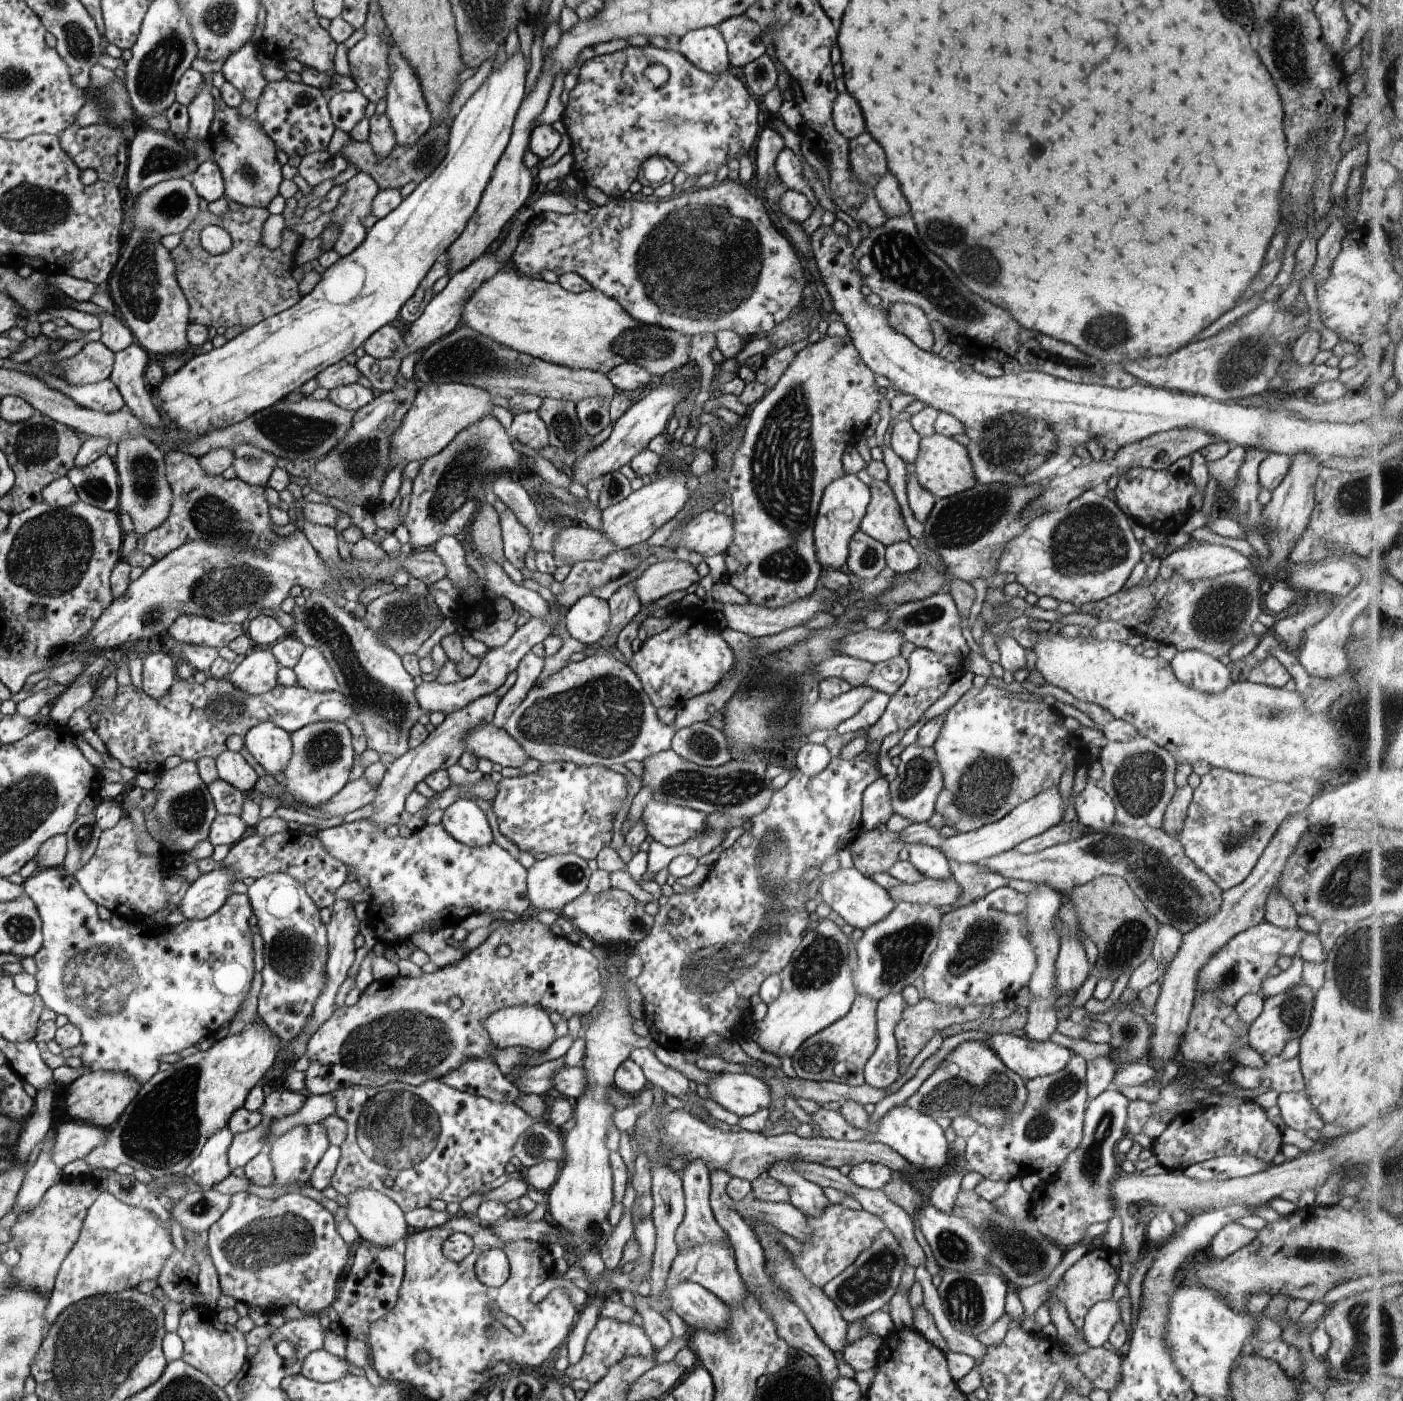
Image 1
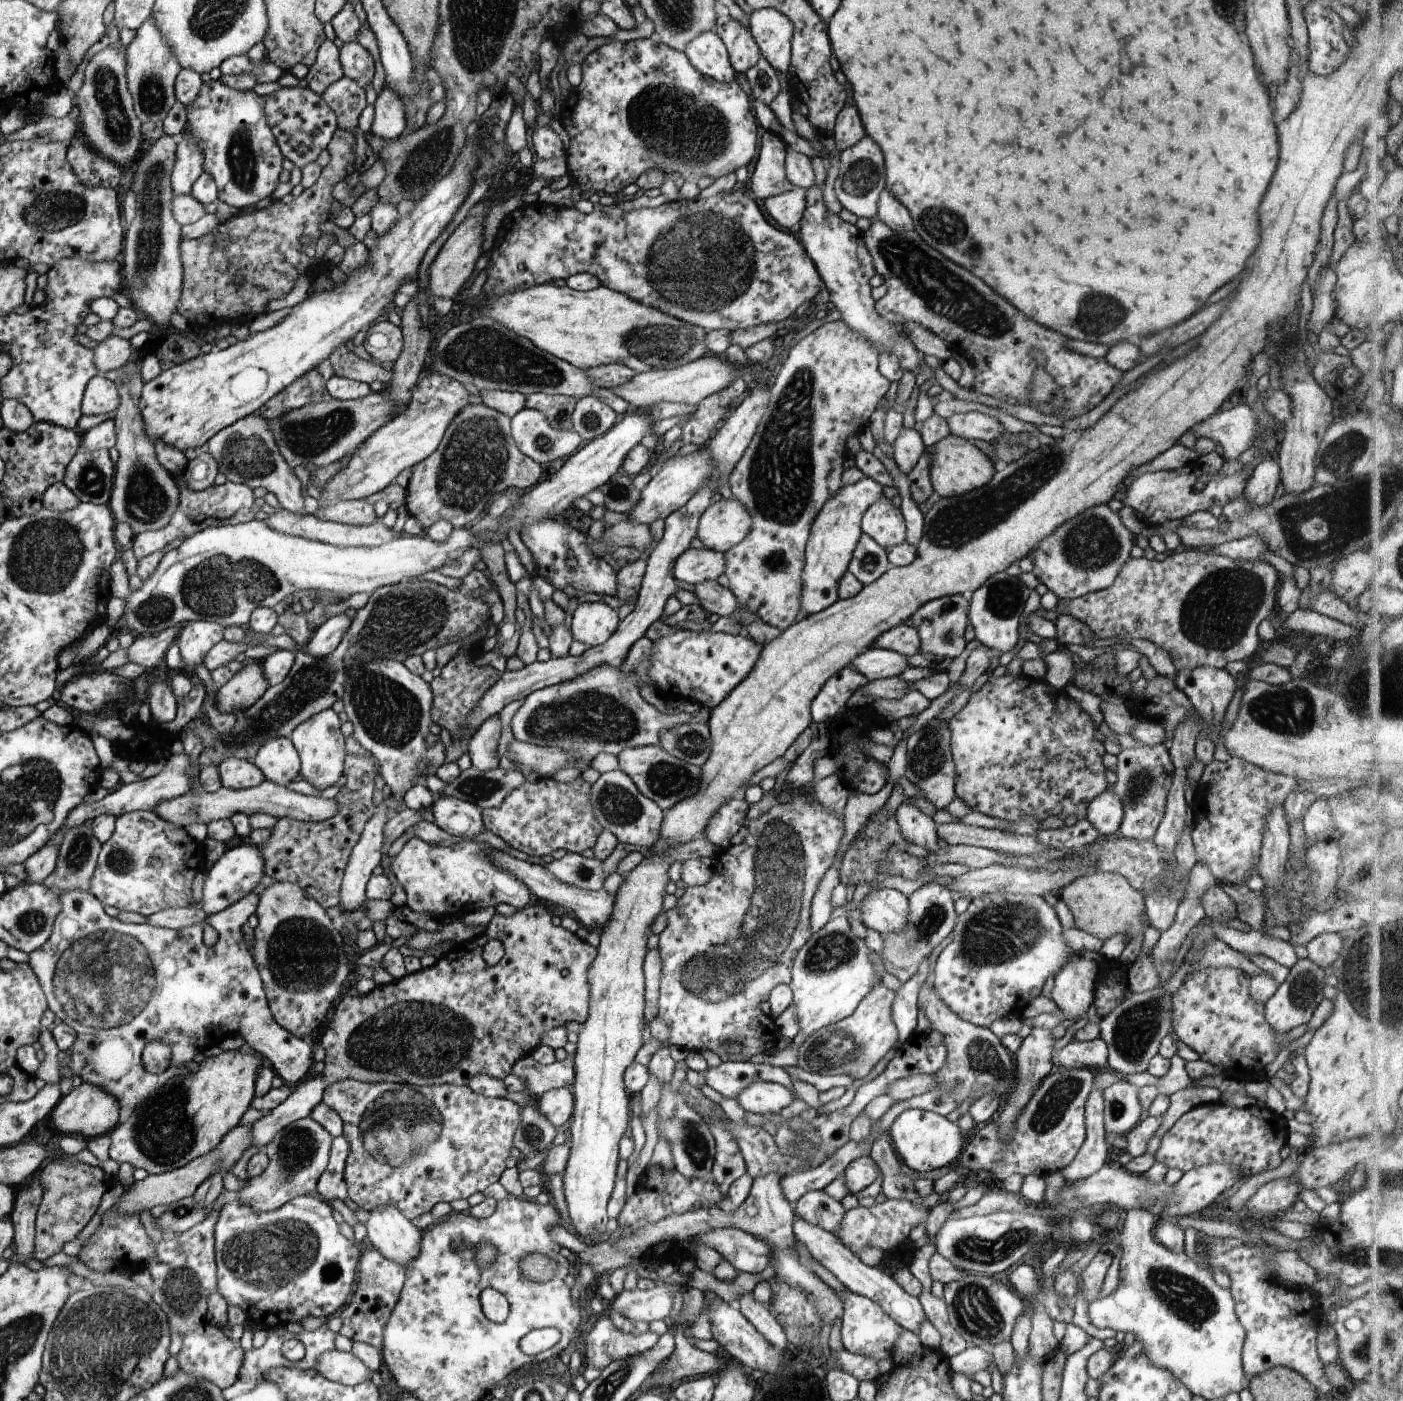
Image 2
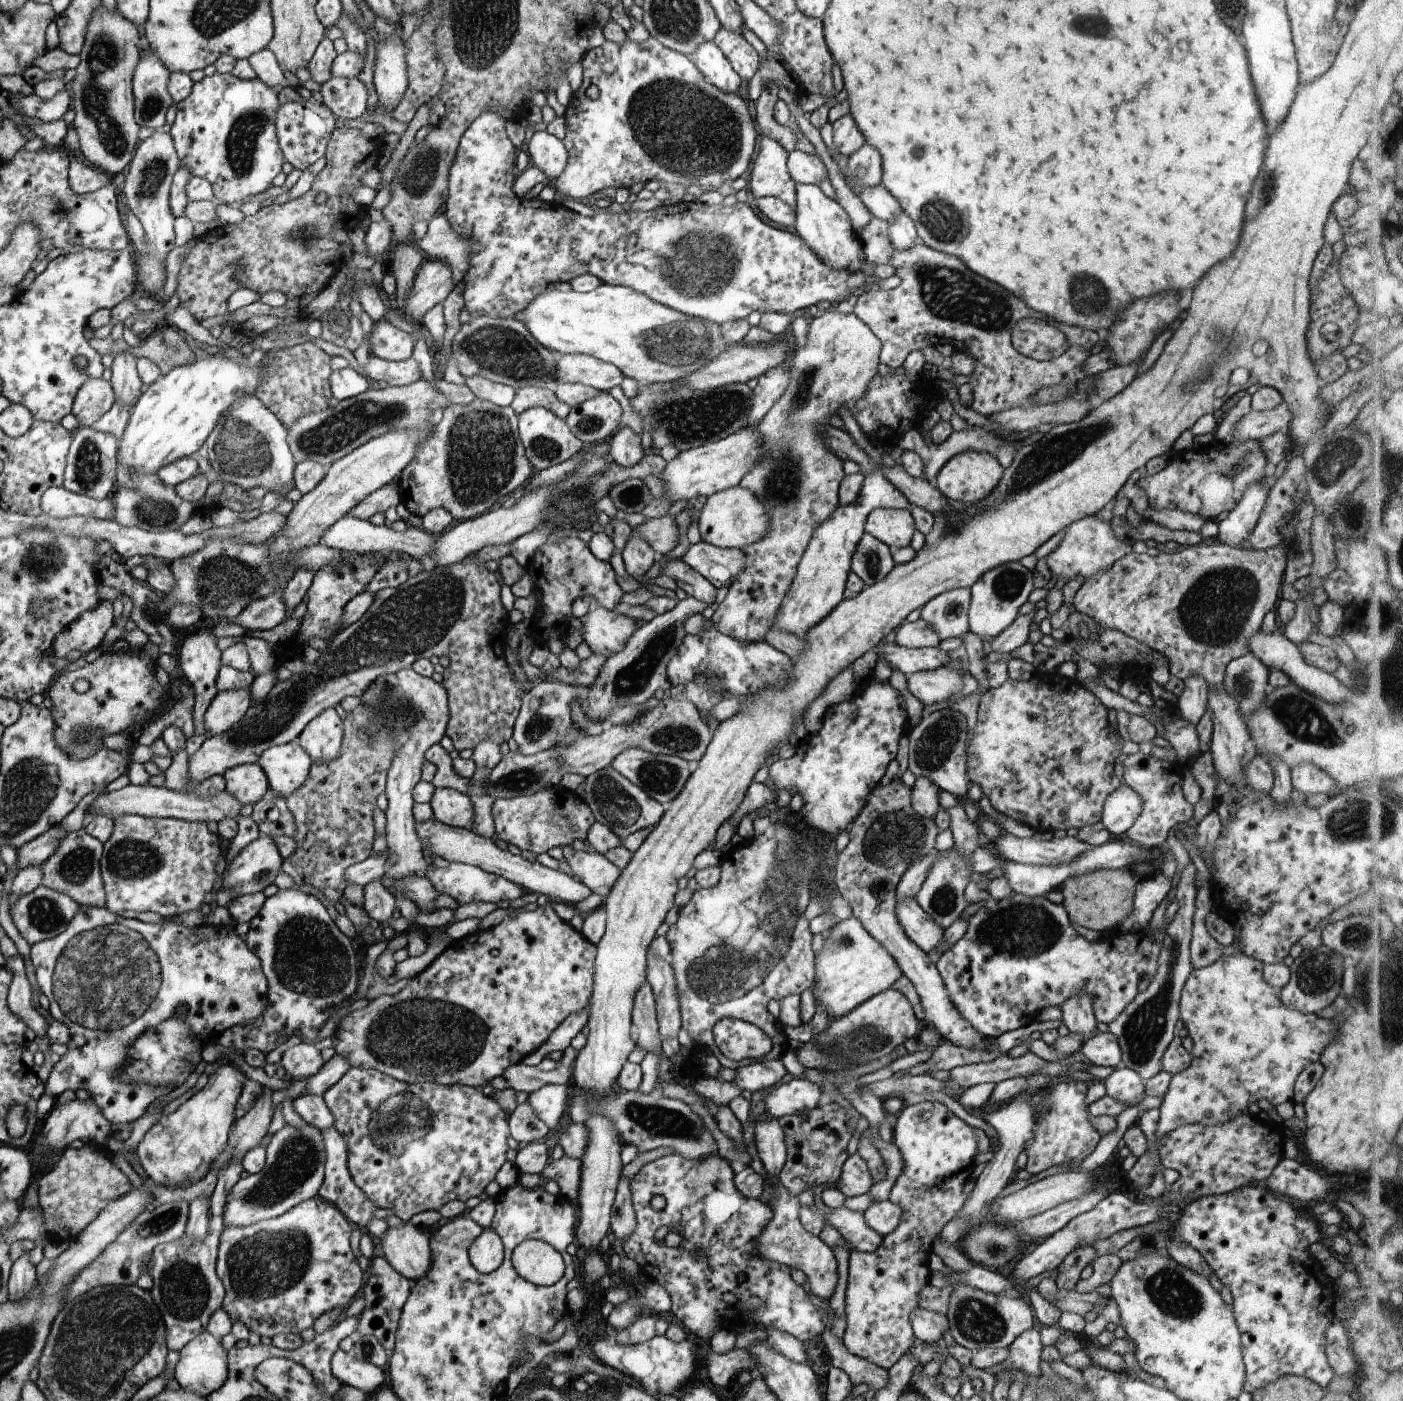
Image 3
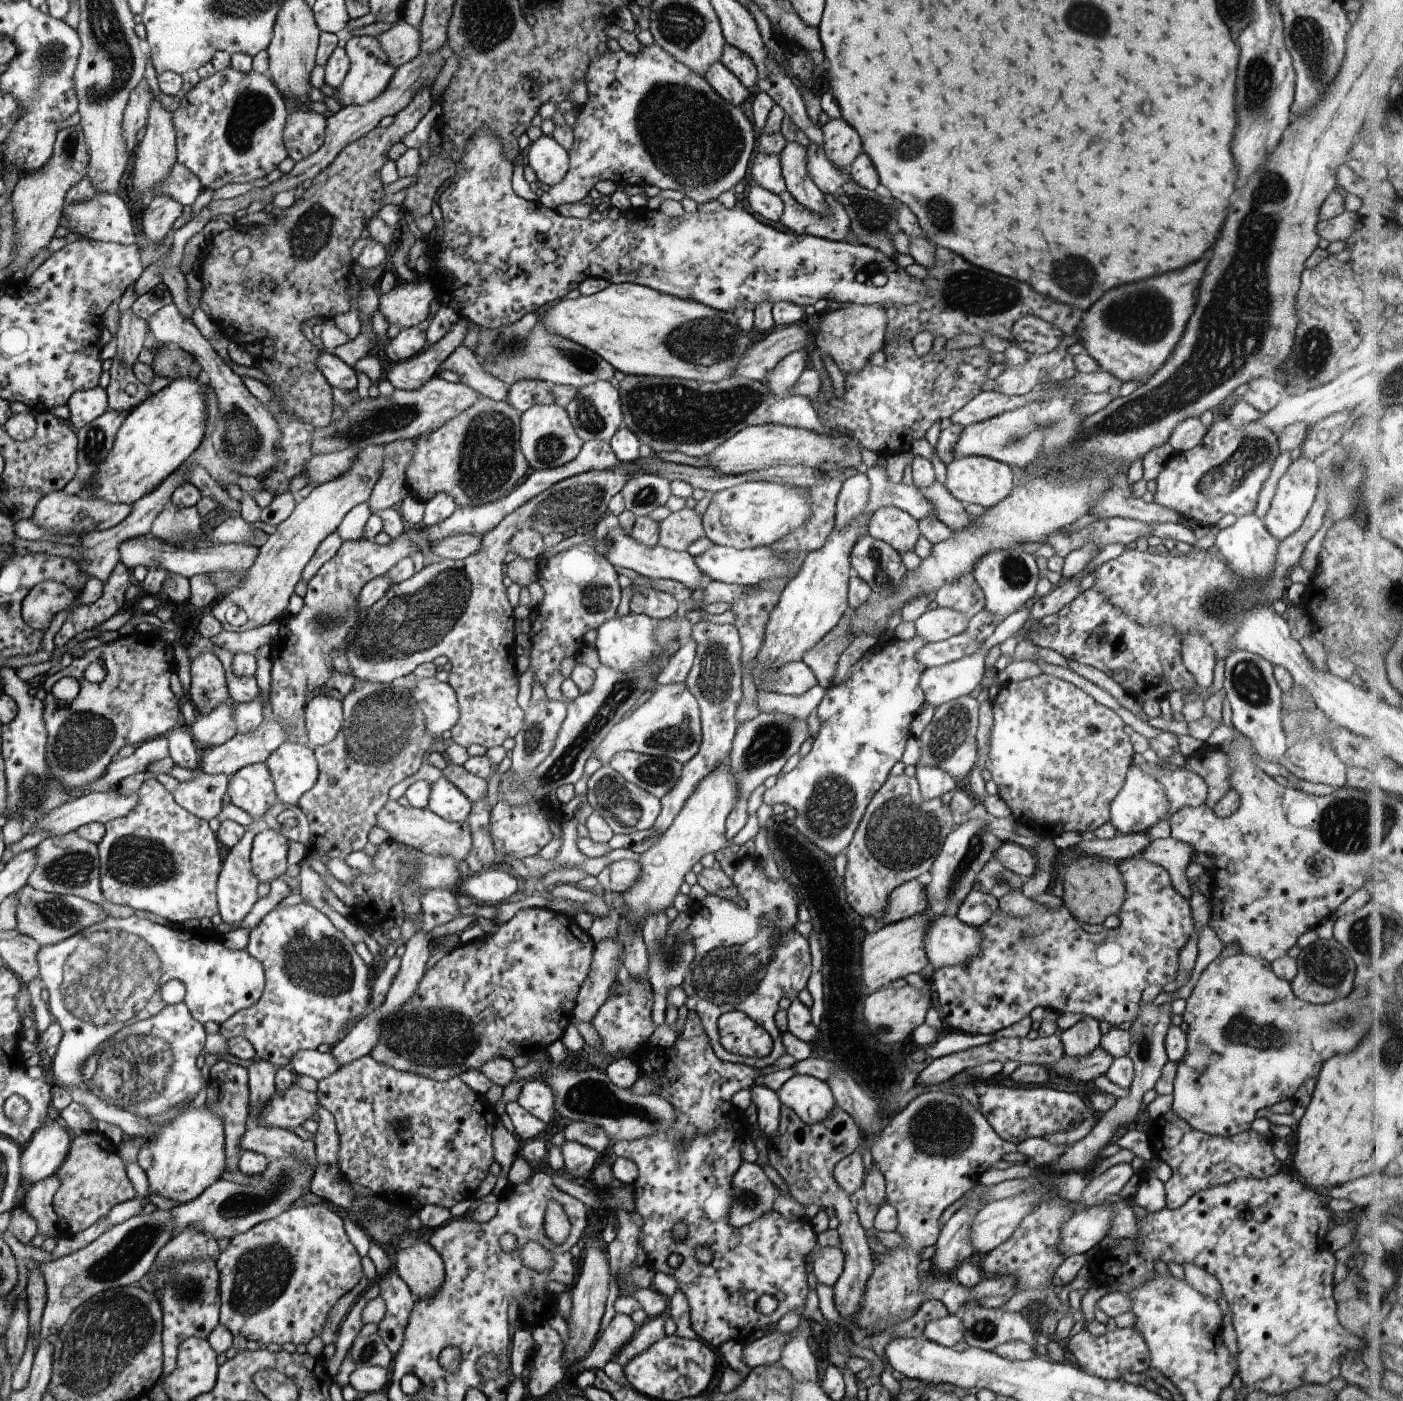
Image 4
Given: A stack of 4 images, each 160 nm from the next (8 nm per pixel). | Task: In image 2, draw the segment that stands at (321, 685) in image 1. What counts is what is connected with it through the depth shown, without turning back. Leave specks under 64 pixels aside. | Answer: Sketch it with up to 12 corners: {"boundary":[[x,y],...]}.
{"boundary":[[346,613],[326,619],[305,650],[315,657],[337,647],[350,623]]}

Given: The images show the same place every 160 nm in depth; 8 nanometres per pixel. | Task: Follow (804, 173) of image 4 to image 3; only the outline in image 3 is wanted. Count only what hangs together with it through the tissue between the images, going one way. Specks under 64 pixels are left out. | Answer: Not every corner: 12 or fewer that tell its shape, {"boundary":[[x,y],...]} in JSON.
{"boundary":[[796,184],[796,231],[830,268],[866,261],[846,210]]}

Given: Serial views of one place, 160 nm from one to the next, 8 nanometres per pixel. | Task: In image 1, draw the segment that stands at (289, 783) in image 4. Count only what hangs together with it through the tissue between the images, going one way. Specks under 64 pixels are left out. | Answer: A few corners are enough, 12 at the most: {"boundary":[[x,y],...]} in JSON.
{"boundary":[[260,722],[243,737],[268,775],[291,762],[291,734]]}

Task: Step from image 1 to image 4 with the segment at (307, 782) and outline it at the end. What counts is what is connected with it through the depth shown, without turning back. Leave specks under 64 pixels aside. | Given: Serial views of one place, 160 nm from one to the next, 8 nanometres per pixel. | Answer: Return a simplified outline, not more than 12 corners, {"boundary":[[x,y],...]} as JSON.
{"boundary":[[312,696],[305,710],[308,747],[332,742],[342,704]]}

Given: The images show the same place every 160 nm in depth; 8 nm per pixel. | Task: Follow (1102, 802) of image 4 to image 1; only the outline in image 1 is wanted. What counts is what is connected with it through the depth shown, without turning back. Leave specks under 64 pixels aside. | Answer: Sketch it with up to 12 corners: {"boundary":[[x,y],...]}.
{"boundary":[[973,687],[933,745],[958,833],[1059,786],[1087,745],[1054,707]]}

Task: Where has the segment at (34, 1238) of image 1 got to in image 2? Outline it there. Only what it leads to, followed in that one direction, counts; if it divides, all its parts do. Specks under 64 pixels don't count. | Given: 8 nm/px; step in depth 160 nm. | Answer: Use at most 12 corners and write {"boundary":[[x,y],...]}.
{"boundary":[[62,1156],[41,1169],[32,1258],[62,1251],[96,1214],[106,1174]]}

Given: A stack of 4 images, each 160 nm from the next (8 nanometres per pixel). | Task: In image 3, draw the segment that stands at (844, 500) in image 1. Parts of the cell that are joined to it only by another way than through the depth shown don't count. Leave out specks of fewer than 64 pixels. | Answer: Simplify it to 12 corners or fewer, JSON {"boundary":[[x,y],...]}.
{"boundary":[[880,469],[815,530],[772,628],[804,637],[845,599],[874,509],[911,510]]}

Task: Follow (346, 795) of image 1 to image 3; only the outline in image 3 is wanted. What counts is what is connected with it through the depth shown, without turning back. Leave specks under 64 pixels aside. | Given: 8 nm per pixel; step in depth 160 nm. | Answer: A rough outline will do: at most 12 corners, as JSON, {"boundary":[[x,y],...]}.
{"boundary":[[132,782],[102,792],[93,819],[124,815],[187,821],[236,819],[228,791],[210,799]]}

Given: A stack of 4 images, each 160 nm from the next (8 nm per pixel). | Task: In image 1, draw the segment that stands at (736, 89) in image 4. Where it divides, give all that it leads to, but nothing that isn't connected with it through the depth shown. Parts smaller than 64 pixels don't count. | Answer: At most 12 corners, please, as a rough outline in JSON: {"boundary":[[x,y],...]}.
{"boundary":[[718,27],[692,30],[677,52],[703,72],[728,70]]}

